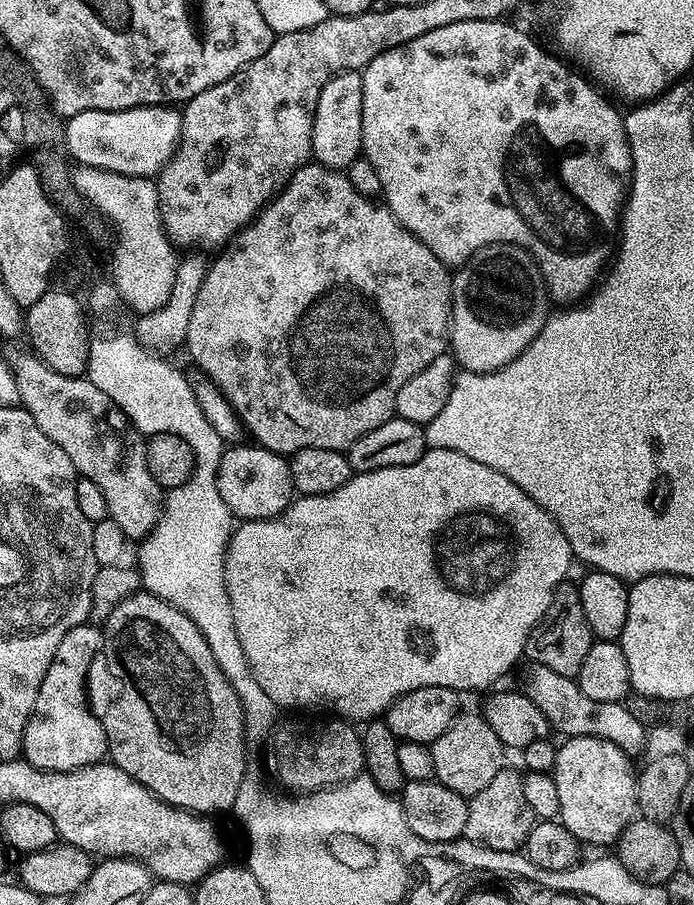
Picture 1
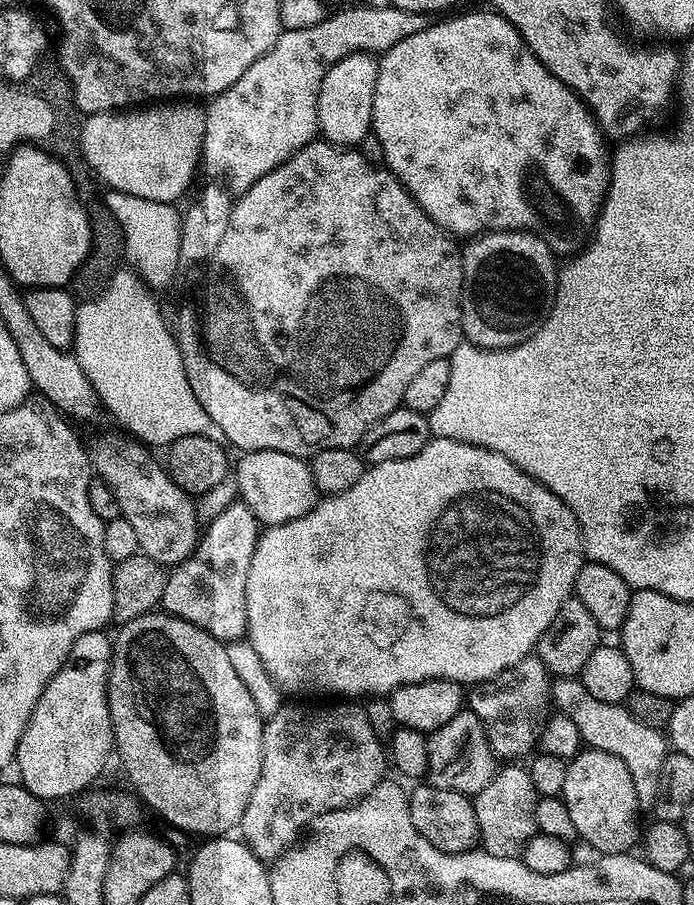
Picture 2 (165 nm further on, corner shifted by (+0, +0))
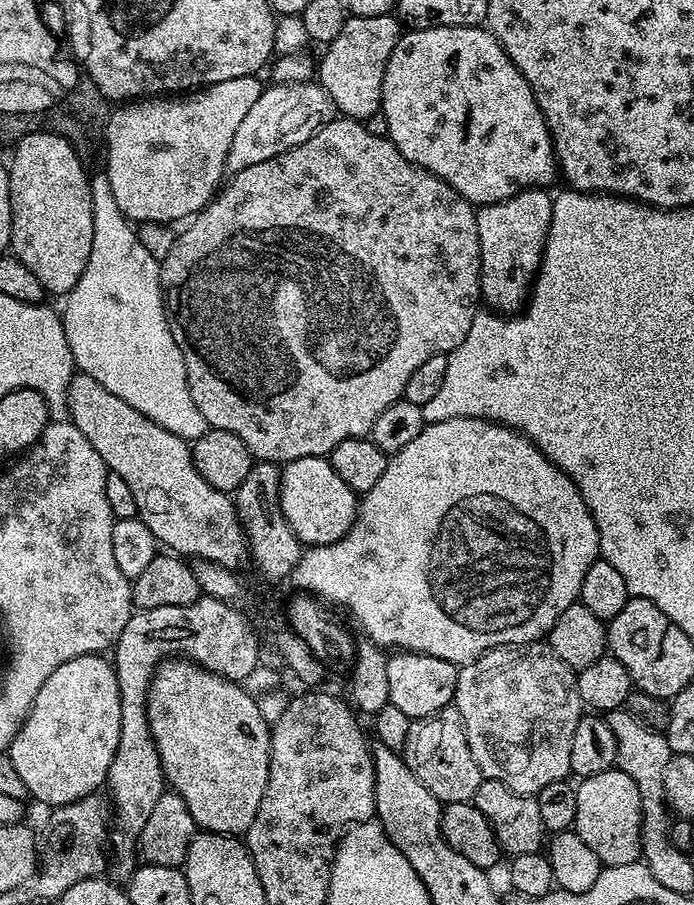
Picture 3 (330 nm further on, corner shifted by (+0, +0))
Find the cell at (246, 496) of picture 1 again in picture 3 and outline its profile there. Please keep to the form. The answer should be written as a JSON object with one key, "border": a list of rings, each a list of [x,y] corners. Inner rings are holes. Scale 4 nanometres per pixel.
{"border":[[[311,456],[287,461],[280,468],[280,505],[290,530],[294,530],[301,545],[333,544],[352,529],[356,520],[358,493],[350,490],[350,486],[334,474],[331,459]]]}

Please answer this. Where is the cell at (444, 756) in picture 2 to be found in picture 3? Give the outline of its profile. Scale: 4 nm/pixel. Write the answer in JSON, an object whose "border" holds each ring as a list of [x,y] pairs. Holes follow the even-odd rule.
{"border":[[[449,706],[430,714],[421,720],[414,720],[410,734],[406,734],[403,753],[406,766],[440,800],[441,805],[454,802],[469,802],[475,797],[481,782],[480,767],[470,754],[470,742],[466,742],[466,730],[462,714],[454,706]]]}

